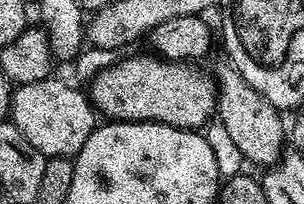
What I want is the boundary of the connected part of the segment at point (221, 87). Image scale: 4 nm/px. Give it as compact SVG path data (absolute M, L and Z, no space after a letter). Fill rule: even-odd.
M224 64L215 70L217 83L217 113L216 121L227 128L231 141L239 147L239 152L250 163L268 168L274 166L281 159L281 155L287 146L287 126L281 123L282 111L264 98L231 64Z

